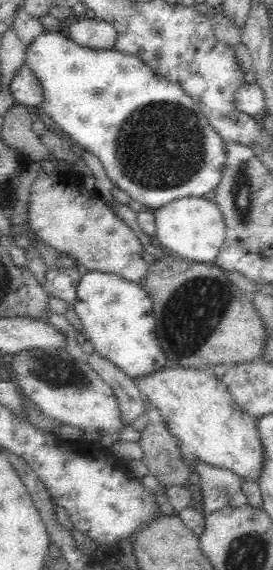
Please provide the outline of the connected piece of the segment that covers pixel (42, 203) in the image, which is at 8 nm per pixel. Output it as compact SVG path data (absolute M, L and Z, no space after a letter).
M41 170L31 187L28 201L28 231L60 254L77 259L85 271L115 273L130 282L140 282L147 277L148 264L140 256L147 248L95 192L82 187L70 191L58 175L46 175Z

